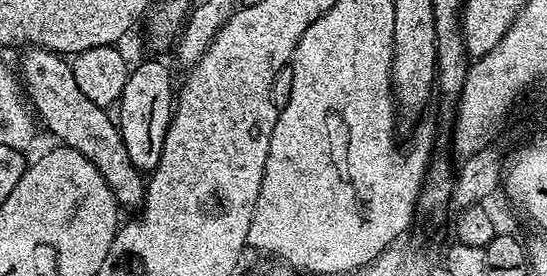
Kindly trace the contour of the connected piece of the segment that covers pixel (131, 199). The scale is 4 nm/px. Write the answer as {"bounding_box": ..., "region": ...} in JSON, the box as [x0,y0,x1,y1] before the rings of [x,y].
{"bounding_box":[21,47,145,208],"region":[[[28,47],[22,55],[21,81],[38,120],[41,123],[43,121],[59,138],[56,140],[62,146],[73,149],[93,161],[101,177],[105,177],[120,208],[138,208],[143,202],[145,179],[139,168],[133,165],[133,161],[129,161],[129,153],[125,153],[125,141],[119,132],[118,122],[112,116],[110,119],[104,108],[93,105],[93,101],[89,101],[89,97],[85,97],[81,89],[77,89],[73,69],[64,56],[44,47]]]}

